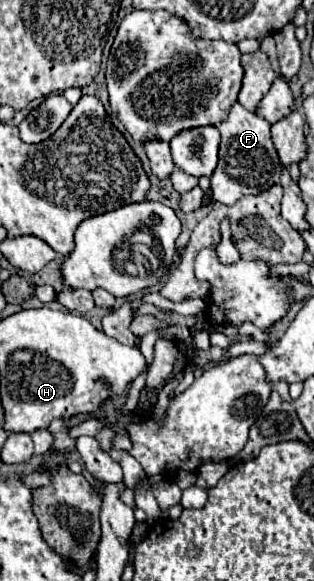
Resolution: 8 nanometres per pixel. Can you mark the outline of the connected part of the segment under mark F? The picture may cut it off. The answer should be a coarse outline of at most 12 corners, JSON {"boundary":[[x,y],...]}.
{"boundary":[[239,103],[219,125],[213,199],[233,205],[279,183],[269,123]]}

